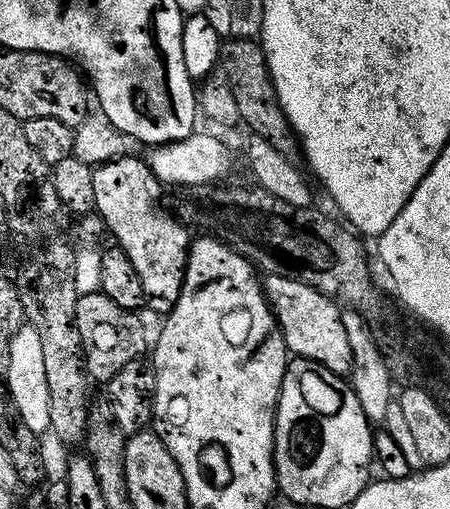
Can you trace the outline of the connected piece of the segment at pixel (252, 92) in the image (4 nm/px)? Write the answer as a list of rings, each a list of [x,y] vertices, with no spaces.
[[[248,37],[246,39],[225,39],[220,46],[219,55],[220,71],[226,74],[226,78],[230,81],[230,90],[233,91],[234,102],[237,103],[239,116],[244,126],[248,126],[250,132],[274,147],[291,165],[301,167],[303,165],[303,152],[300,148],[300,141],[297,139],[296,134],[289,126],[288,119],[285,112],[282,110],[277,101],[276,92],[273,90],[272,79],[269,76],[268,63],[265,60],[264,50],[259,41]]]

